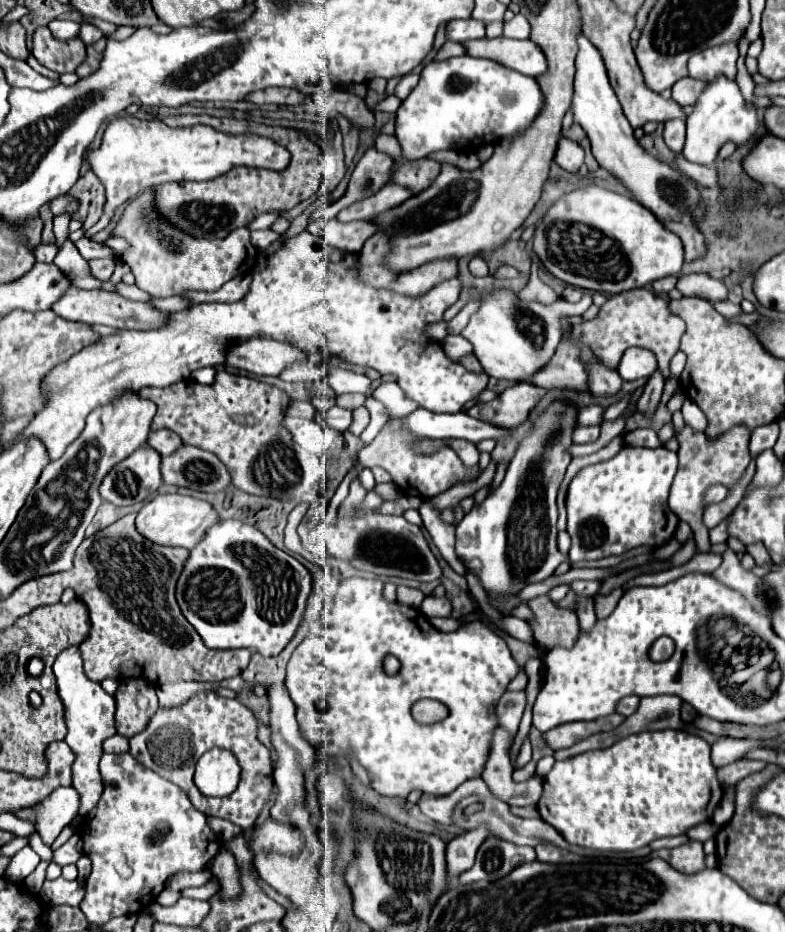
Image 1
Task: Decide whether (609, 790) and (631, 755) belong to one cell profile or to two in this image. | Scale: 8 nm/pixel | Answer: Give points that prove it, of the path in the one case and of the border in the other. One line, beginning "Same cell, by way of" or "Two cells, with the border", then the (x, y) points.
Same cell, by way of (611, 776), (619, 761), (620, 761)

